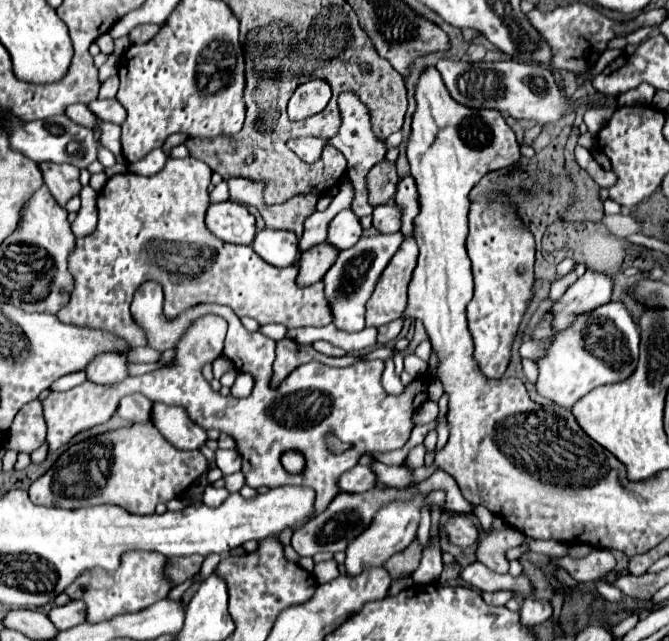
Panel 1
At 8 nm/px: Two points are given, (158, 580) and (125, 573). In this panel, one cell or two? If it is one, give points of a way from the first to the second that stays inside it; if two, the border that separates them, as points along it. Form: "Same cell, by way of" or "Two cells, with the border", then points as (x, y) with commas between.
Same cell, by way of (125, 584)

